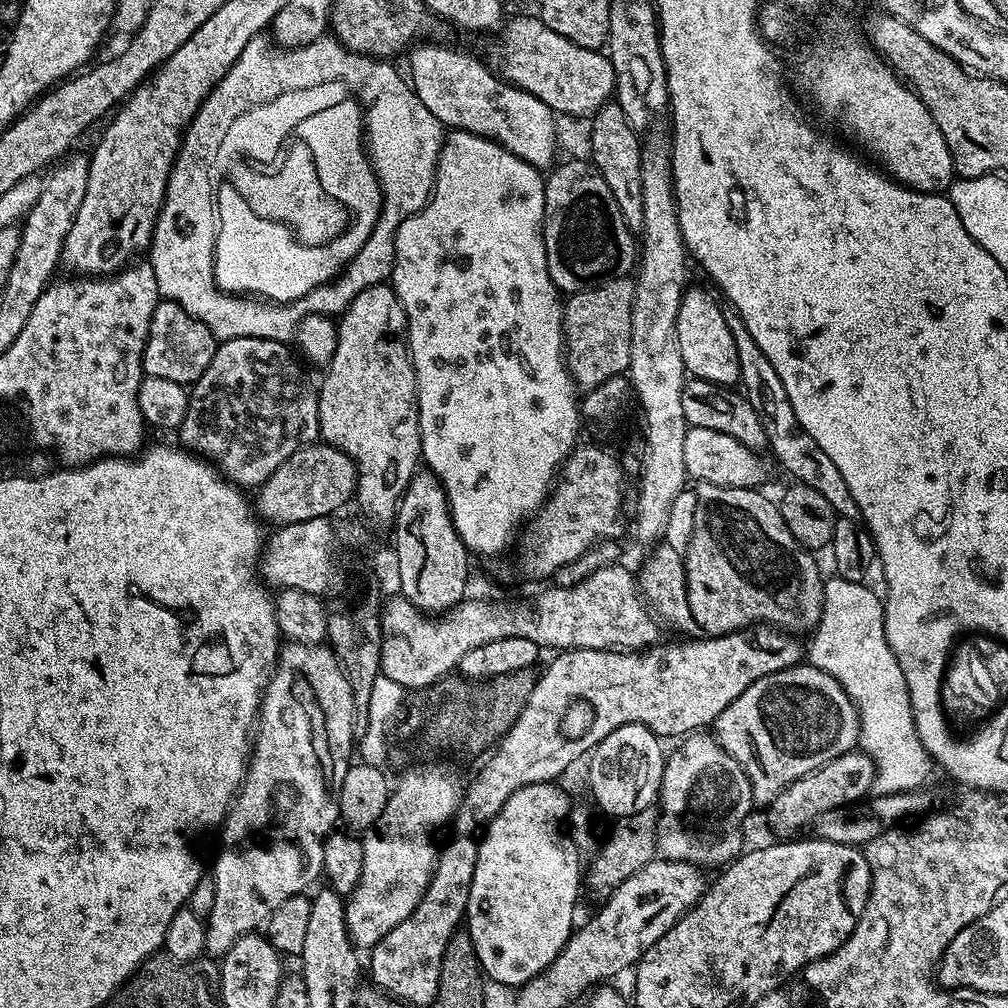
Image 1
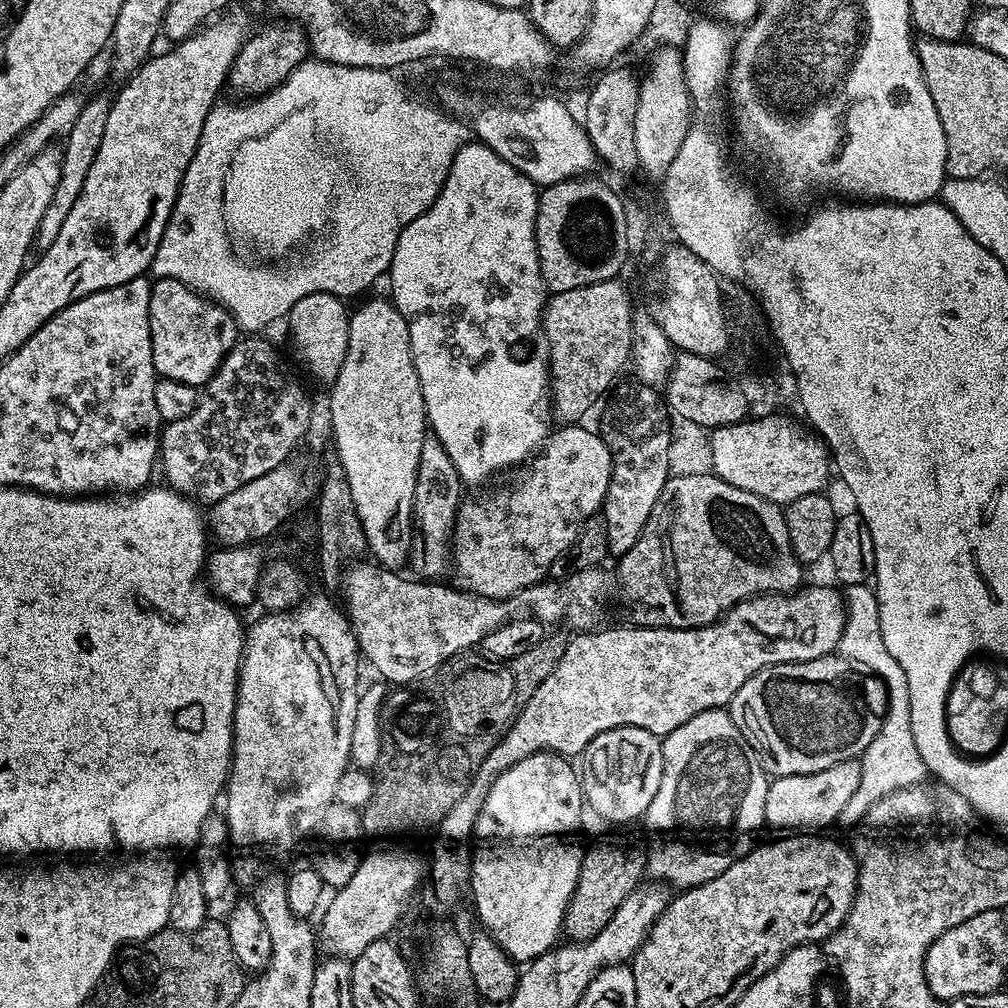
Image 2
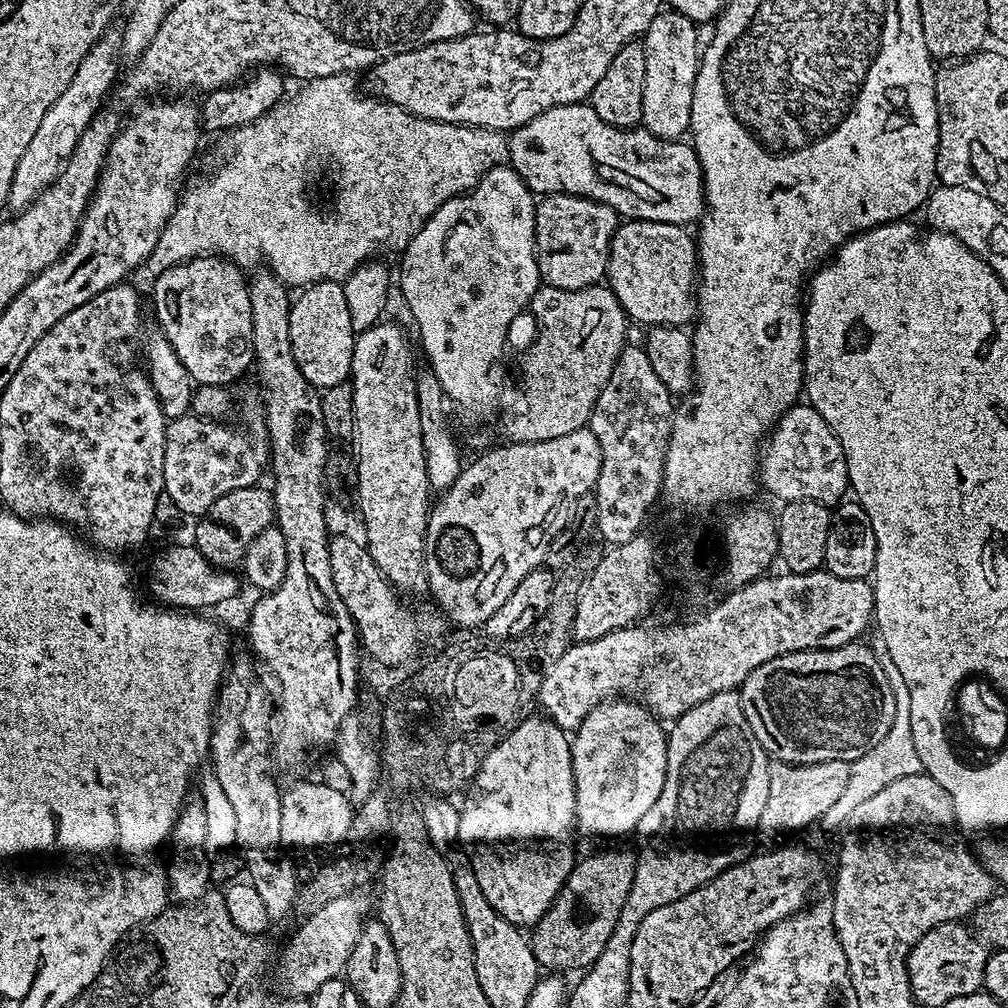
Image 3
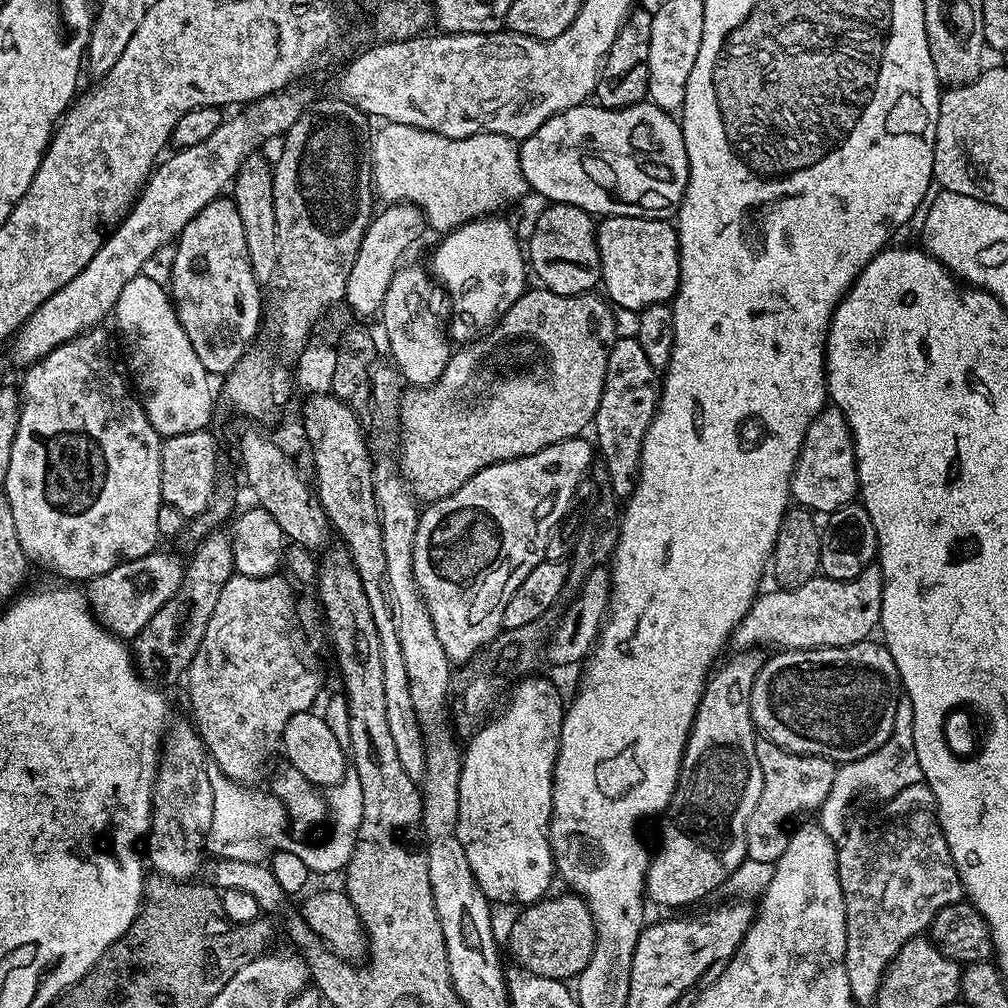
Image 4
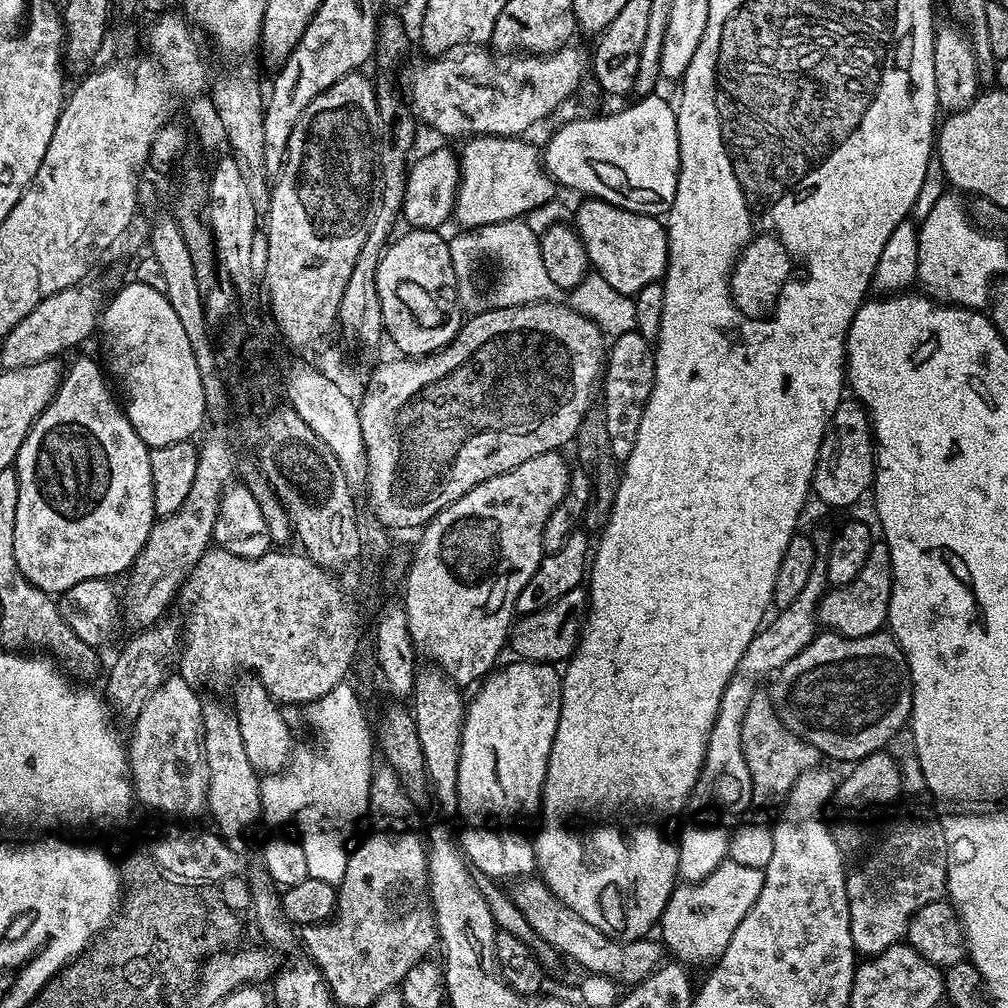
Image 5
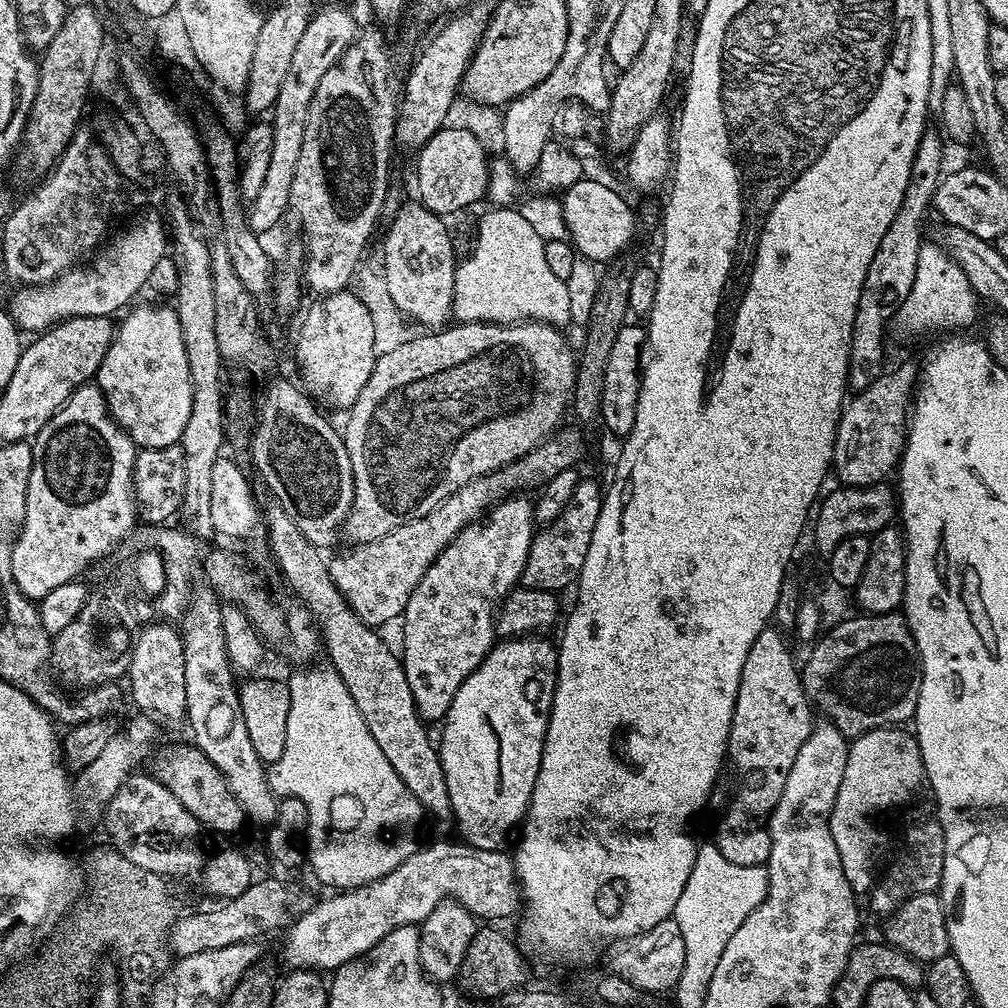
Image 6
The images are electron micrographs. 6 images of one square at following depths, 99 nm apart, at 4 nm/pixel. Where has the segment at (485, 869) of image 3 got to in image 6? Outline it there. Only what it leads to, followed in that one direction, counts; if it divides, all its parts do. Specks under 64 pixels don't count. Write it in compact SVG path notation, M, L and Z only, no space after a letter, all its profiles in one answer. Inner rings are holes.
M540 634L519 638L504 638L493 643L486 658L458 686L454 702L444 715L444 733L438 738L440 764L445 772L446 790L454 824L460 827L465 841L473 848L501 850L508 835L523 821L542 762L544 739L548 729L548 715L552 713L552 699L556 689L556 657L558 648Z

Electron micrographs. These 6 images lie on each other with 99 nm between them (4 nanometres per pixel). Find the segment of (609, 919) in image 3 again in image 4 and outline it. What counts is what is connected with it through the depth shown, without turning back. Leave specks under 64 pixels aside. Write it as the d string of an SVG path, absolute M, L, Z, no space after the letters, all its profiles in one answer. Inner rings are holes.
M567 894L568 896L556 896L553 900L541 898L534 904L529 904L524 912L512 924L508 932L508 948L517 965L523 971L533 972L536 976L545 976L565 982L571 981L580 975L582 969L590 962L590 958L596 954L596 922L592 918L592 909L588 907L583 896L579 894Z

